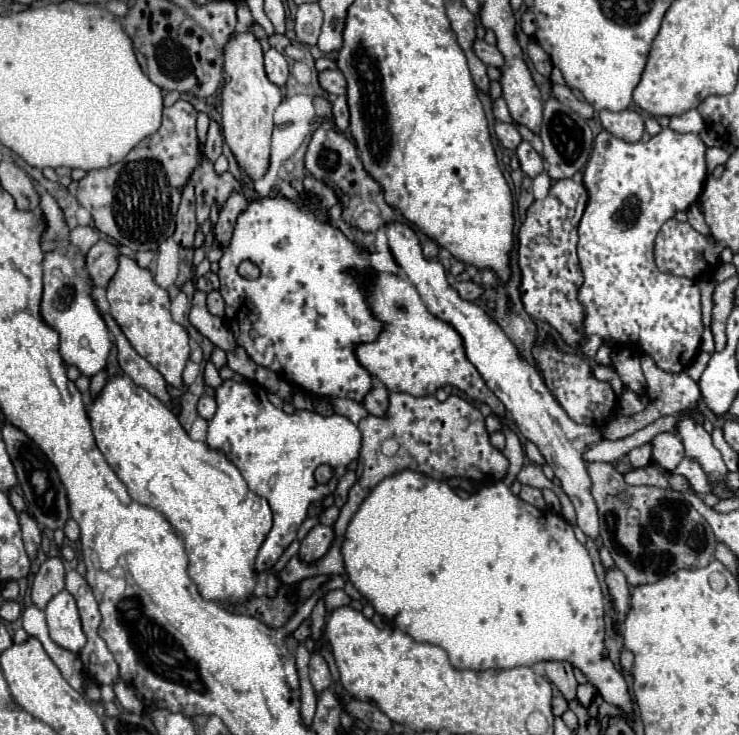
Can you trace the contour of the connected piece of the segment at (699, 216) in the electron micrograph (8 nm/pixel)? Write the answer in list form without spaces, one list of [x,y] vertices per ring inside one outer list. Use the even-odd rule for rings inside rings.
[[[696,204],[688,209],[687,221],[697,232],[703,235],[709,234],[709,227],[705,223],[704,215]]]

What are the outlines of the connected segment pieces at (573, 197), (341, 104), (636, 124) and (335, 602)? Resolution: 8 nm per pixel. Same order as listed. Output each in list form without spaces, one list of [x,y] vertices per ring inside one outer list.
[[[561,179],[555,181],[549,189],[549,195],[545,199],[535,201],[527,217],[517,233],[519,241],[519,269],[521,269],[521,301],[525,305],[525,311],[539,321],[547,321],[561,339],[573,347],[579,349],[585,335],[583,335],[583,323],[585,323],[585,309],[577,297],[581,285],[583,285],[583,271],[577,257],[577,227],[585,213],[589,201],[589,193],[583,183],[575,183],[573,179]]]
[[[341,95],[335,99],[333,103],[333,117],[335,117],[335,125],[341,131],[349,129],[349,105],[347,105],[347,97]]]
[[[625,109],[619,113],[613,111],[599,111],[599,119],[605,131],[625,139],[625,141],[639,141],[645,127],[643,127],[643,119],[637,111],[633,109]]]
[[[337,589],[337,591],[331,591],[325,595],[325,605],[327,605],[327,613],[331,613],[333,609],[345,605],[345,603],[351,603],[349,595],[343,591],[343,589]]]

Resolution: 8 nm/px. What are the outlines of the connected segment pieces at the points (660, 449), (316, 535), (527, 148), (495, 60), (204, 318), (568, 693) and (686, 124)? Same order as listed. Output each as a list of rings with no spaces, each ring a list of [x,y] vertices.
[[[659,433],[651,439],[653,455],[651,461],[665,471],[673,471],[685,457],[683,443],[675,433]]]
[[[327,525],[313,527],[309,531],[309,535],[301,541],[299,559],[303,563],[315,563],[315,561],[319,561],[329,551],[329,547],[333,545],[333,541],[335,541],[333,527],[327,527]]]
[[[521,141],[517,147],[517,159],[521,163],[523,173],[527,173],[529,177],[535,177],[543,171],[543,159],[535,153],[535,149],[531,147],[529,141]]]
[[[475,39],[473,51],[475,51],[475,55],[477,55],[485,65],[499,67],[499,65],[503,63],[503,55],[501,55],[501,61],[499,61],[499,49],[497,49],[495,45],[487,45],[483,39]]]
[[[195,291],[195,295],[193,295],[193,307],[191,307],[191,313],[189,313],[191,325],[201,335],[205,335],[215,347],[219,347],[223,351],[235,349],[233,333],[225,327],[225,321],[221,317],[215,317],[215,315],[211,315],[207,311],[207,307],[205,307],[205,295],[207,293],[203,293],[203,291]]]
[[[545,661],[543,665],[545,665],[547,679],[563,693],[565,699],[573,699],[577,689],[573,667],[567,661]]]
[[[689,109],[689,111],[681,113],[681,115],[671,117],[669,127],[673,131],[677,131],[677,133],[699,133],[705,127],[705,123],[703,123],[701,115],[695,109]]]

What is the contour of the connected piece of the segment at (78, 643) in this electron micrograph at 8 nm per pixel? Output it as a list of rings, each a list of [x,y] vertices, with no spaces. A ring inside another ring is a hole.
[[[61,591],[59,595],[55,595],[47,609],[47,625],[49,625],[49,635],[51,639],[71,651],[71,653],[79,653],[83,649],[83,645],[87,643],[87,637],[81,629],[81,619],[77,613],[77,605],[75,599],[71,597],[69,591]]]

